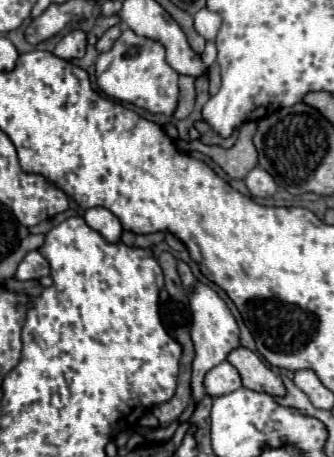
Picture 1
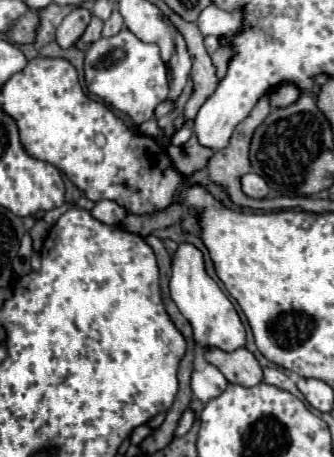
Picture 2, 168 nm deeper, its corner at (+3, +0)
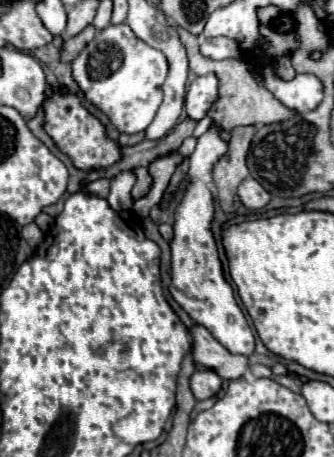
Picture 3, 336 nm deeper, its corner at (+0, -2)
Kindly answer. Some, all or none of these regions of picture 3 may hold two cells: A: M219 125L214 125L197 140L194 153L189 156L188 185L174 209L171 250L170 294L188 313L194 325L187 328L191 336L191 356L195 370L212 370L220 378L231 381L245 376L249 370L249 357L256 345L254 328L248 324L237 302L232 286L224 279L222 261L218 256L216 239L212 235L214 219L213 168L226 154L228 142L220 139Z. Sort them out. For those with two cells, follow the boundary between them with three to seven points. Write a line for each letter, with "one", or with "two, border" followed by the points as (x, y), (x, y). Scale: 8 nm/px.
A: two, border (195, 324), (200, 323), (231, 352), (243, 354), (248, 358)

